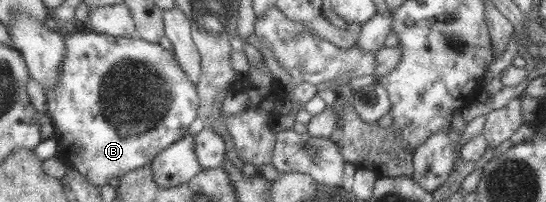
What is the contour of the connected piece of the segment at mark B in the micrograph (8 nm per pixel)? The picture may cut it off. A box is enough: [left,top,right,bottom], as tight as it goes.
[46,27,201,186]

